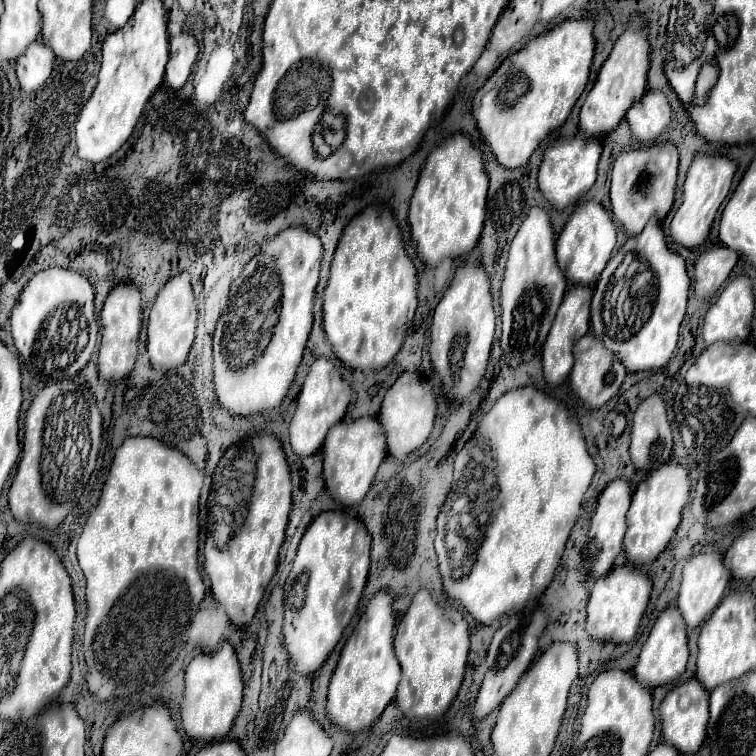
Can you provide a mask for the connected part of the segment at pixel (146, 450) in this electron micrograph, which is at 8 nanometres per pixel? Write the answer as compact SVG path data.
M131 436L117 448L99 504L91 512L77 542L79 566L87 580L83 650L91 672L95 672L93 634L99 634L99 624L111 612L113 604L131 584L139 584L139 576L147 568L171 568L171 572L179 572L187 580L195 604L203 600L205 584L197 560L201 486L203 472L183 452L165 446L157 438Z

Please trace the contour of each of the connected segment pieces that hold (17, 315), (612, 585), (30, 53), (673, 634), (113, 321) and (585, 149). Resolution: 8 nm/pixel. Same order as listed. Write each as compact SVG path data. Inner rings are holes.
M47 268L47 270L37 272L23 288L19 302L15 304L15 308L11 312L11 334L13 334L13 342L15 342L15 348L19 350L21 358L27 364L31 362L33 342L37 340L45 318L51 312L55 312L59 306L65 306L65 304L77 304L79 308L85 310L85 318L89 324L89 336L95 336L93 330L97 330L97 324L95 324L95 316L93 316L93 298L95 298L95 290L93 290L91 282L87 280L87 276L83 276L79 272L65 270L65 268Z
M631 564L619 566L611 570L607 576L595 580L589 596L589 604L587 604L589 636L599 642L613 642L613 644L631 642L633 636L637 634L637 628L649 604L649 594L651 594L649 578L641 570L633 568Z
M39 40L31 44L23 56L19 56L17 80L25 96L35 94L47 82L53 70L53 62L55 54L51 52L51 48L45 48L45 44L41 44Z
M669 606L667 610L663 610L659 614L653 630L649 632L649 638L647 638L647 642L641 648L639 660L637 660L637 664L633 668L633 674L647 688L671 684L671 682L675 682L685 672L687 658L689 658L687 628L683 624L683 618L679 616L679 610L675 606Z
M115 286L101 310L101 348L99 348L99 360L97 370L99 376L105 380L123 380L131 374L135 356L137 356L137 344L139 344L139 330L141 330L141 296L135 286Z
M583 136L555 140L545 150L545 158L543 158L543 162L539 166L539 174L537 174L539 192L543 194L543 198L555 210L565 210L571 204L575 204L595 184L599 156L601 156L601 144L599 144L599 140L587 140Z

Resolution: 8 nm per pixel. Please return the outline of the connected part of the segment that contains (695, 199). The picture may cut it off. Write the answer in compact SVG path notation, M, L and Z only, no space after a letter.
M707 154L695 156L683 186L683 204L679 206L671 222L671 238L677 244L685 248L697 248L707 240L715 214L731 190L733 174L735 174L735 162L725 156L707 156Z

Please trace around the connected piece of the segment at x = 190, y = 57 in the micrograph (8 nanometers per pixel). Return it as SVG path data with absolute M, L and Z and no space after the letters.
M181 32L171 38L171 54L169 54L167 72L165 72L165 82L169 90L179 90L187 82L191 74L191 66L197 58L197 52L199 52L199 46L193 34Z

